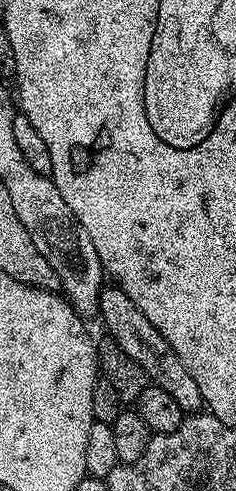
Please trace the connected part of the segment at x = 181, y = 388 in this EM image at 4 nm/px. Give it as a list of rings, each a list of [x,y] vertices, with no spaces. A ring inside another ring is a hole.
[[[119,287],[101,289],[98,317],[104,320],[104,325],[108,328],[107,336],[116,341],[118,347],[122,347],[126,355],[130,355],[130,359],[137,361],[142,371],[146,371],[149,382],[169,393],[186,415],[195,415],[205,408],[202,391],[198,391],[194,375],[190,375],[190,371],[182,367],[182,359],[178,359],[162,331],[158,331],[158,327],[154,327],[154,323],[150,323],[150,319],[146,319],[142,311],[138,311],[138,303],[134,303],[134,299],[126,295],[126,291]]]

